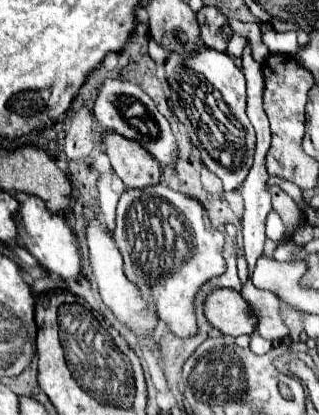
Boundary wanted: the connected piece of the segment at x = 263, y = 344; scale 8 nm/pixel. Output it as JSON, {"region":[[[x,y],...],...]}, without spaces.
{"region":[[[257,333],[251,335],[251,351],[253,351],[253,353],[263,355],[263,353],[267,353],[271,347],[273,347],[273,343],[271,343],[269,339],[263,339],[263,337],[257,335]]]}

